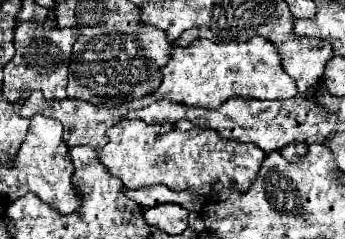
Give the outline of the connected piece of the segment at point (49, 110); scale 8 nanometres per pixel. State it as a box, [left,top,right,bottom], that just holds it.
[21,93,123,149]

